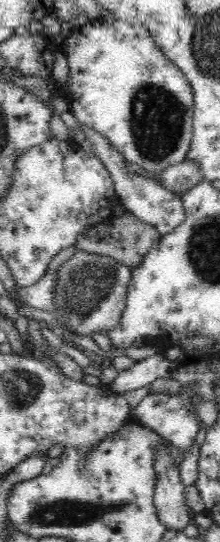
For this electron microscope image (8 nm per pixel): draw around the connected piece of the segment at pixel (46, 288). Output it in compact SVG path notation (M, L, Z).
M59 271L54 273L48 273L34 285L30 287L18 287L18 299L20 301L40 309L40 311L48 311L48 313L54 313L56 311L56 304L54 304L54 283L56 283L56 277L58 277Z

